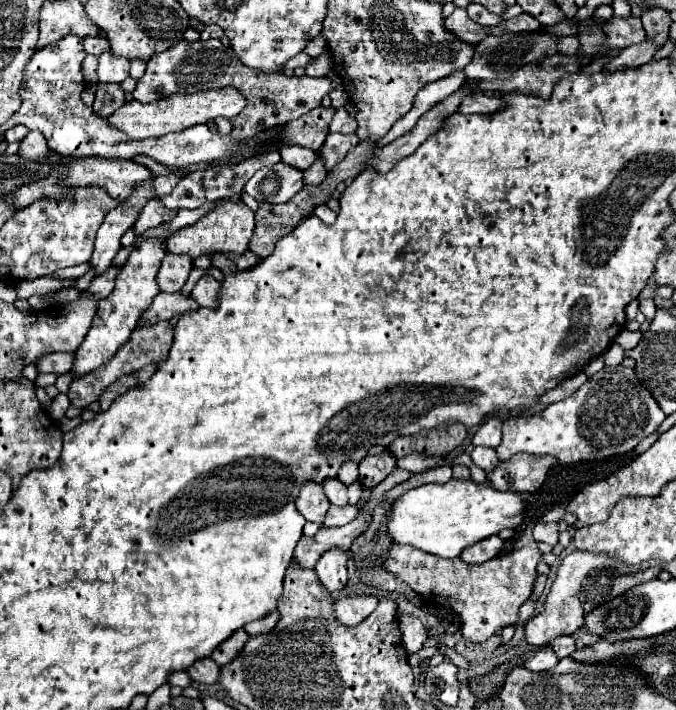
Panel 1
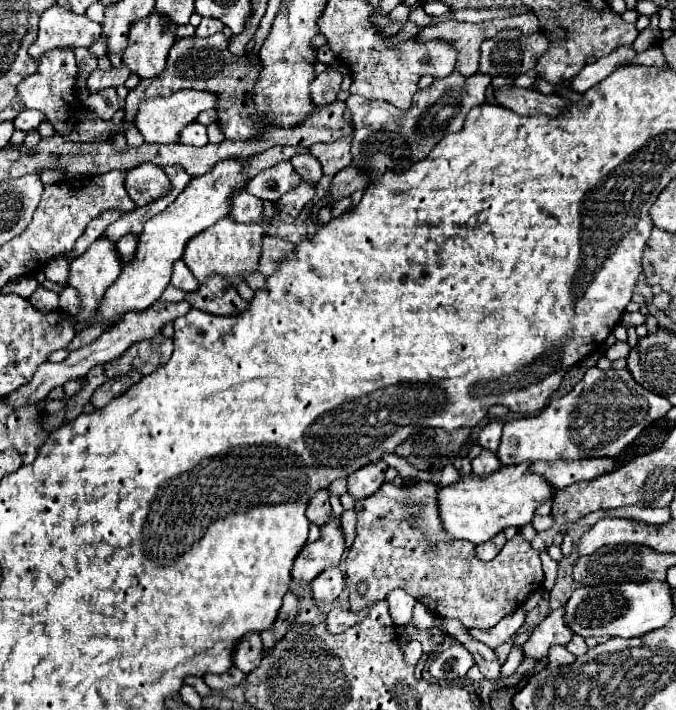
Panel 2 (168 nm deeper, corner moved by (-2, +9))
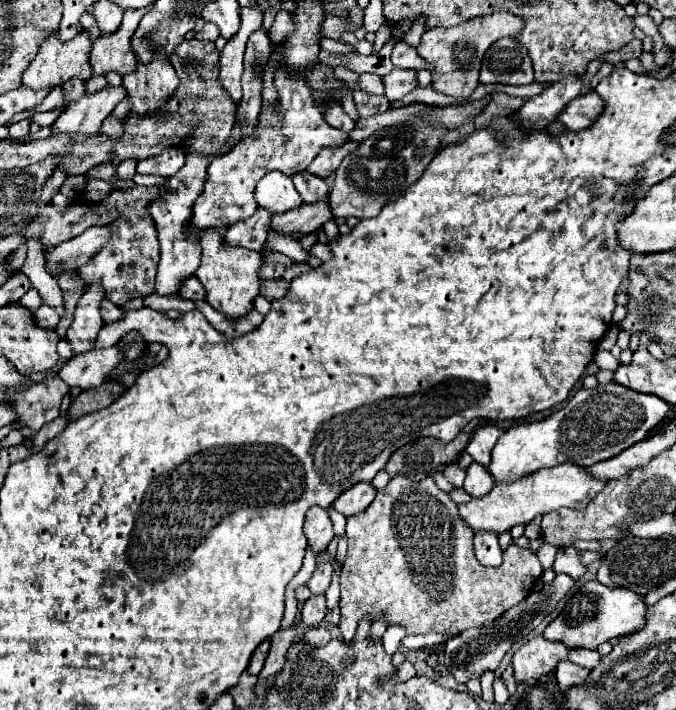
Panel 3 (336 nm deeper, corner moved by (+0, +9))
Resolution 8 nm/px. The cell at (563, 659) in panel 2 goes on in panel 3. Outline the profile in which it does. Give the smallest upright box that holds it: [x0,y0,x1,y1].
[555,661,591,693]

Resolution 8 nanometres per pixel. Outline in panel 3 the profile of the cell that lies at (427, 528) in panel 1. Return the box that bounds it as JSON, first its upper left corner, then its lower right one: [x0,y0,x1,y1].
[459,465,607,533]

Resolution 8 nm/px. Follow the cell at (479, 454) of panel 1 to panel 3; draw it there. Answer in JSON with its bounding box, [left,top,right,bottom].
[463,463,493,497]

